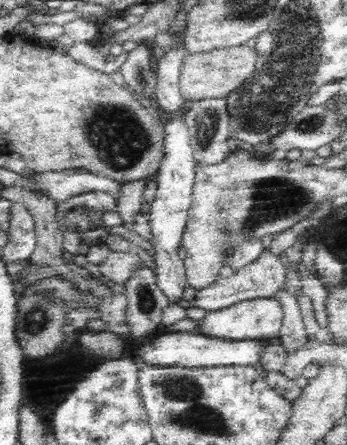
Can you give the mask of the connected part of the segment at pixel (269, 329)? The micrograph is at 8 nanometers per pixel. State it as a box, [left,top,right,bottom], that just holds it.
[198,297,283,341]

